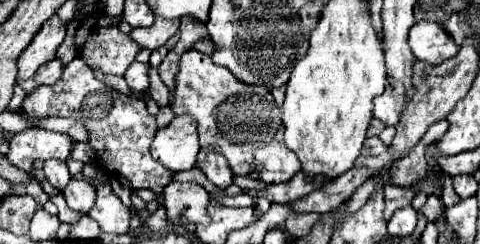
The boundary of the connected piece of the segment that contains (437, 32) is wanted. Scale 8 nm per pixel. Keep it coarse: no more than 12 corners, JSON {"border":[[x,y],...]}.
{"border":[[432,21],[414,23],[408,43],[428,65],[460,51]]}

